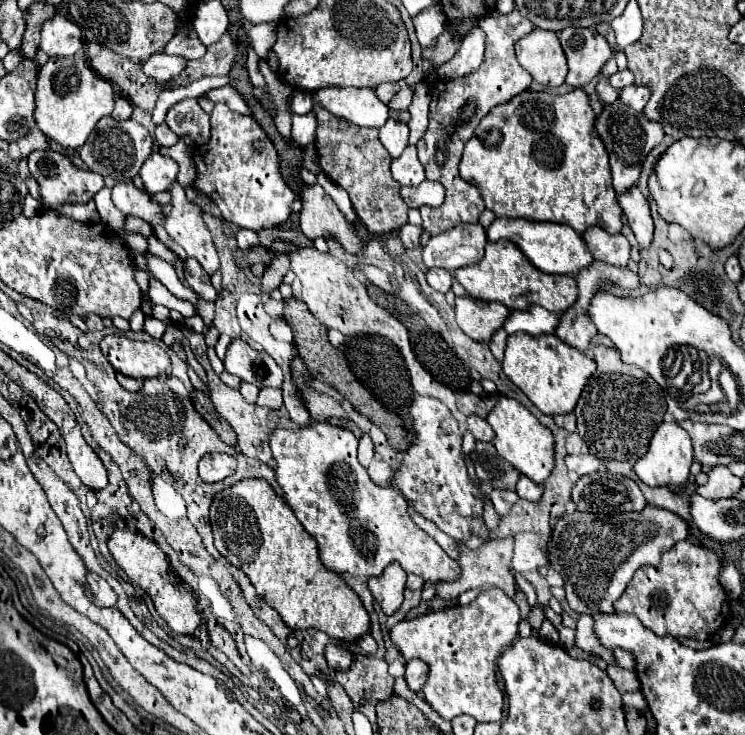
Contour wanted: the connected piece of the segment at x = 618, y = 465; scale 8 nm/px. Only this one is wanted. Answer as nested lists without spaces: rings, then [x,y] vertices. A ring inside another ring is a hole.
[[[594,346],[592,348],[594,350],[594,362],[596,362],[596,372],[590,376],[590,380],[586,382],[586,386],[584,386],[584,390],[582,390],[582,396],[580,396],[580,400],[578,400],[578,404],[576,404],[576,408],[574,408],[574,414],[576,414],[576,418],[578,418],[578,434],[584,438],[584,442],[588,444],[588,448],[590,448],[590,452],[598,458],[598,460],[602,460],[604,462],[604,466],[610,470],[610,472],[614,472],[614,474],[624,474],[624,476],[628,476],[628,478],[632,478],[632,480],[636,480],[638,484],[640,484],[640,490],[642,490],[642,494],[646,496],[646,500],[648,500],[648,504],[654,504],[654,506],[658,506],[658,508],[668,508],[668,510],[672,510],[672,512],[676,512],[678,516],[682,516],[688,524],[692,524],[690,522],[690,518],[688,518],[688,496],[686,494],[676,494],[676,492],[672,492],[672,490],[668,490],[668,488],[648,488],[646,484],[642,484],[640,480],[638,480],[638,476],[634,474],[634,464],[636,464],[636,460],[642,456],[642,454],[646,454],[646,450],[648,450],[648,444],[650,444],[650,438],[652,438],[652,434],[654,434],[654,430],[662,424],[662,420],[664,420],[664,414],[666,414],[666,402],[664,402],[664,392],[662,392],[662,388],[658,386],[658,382],[654,380],[654,378],[650,378],[644,370],[640,370],[638,366],[628,366],[628,364],[624,364],[622,360],[620,360],[620,354],[618,354],[618,350],[616,348],[606,348],[606,346]]]

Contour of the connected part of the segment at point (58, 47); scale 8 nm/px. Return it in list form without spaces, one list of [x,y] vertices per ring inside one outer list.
[[[56,14],[42,26],[40,50],[48,56],[72,56],[82,48],[82,32],[68,18]]]

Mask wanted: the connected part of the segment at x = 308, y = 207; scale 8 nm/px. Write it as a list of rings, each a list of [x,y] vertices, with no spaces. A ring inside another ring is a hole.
[[[302,186],[302,204],[304,208],[300,214],[300,230],[306,238],[314,240],[330,232],[338,238],[346,252],[358,256],[364,250],[364,244],[354,226],[346,220],[346,216],[338,210],[322,186]]]

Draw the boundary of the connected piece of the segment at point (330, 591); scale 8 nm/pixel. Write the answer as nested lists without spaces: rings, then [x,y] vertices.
[[[250,478],[250,480],[240,480],[224,488],[220,494],[216,494],[210,506],[210,520],[212,520],[216,550],[232,566],[240,568],[250,578],[258,596],[280,614],[282,622],[290,630],[314,628],[328,634],[330,638],[346,640],[346,642],[352,642],[370,630],[370,616],[364,610],[360,598],[346,586],[342,576],[330,570],[324,570],[322,562],[318,560],[316,540],[302,528],[292,508],[286,504],[284,498],[280,498],[272,490],[272,486],[266,480]]]

